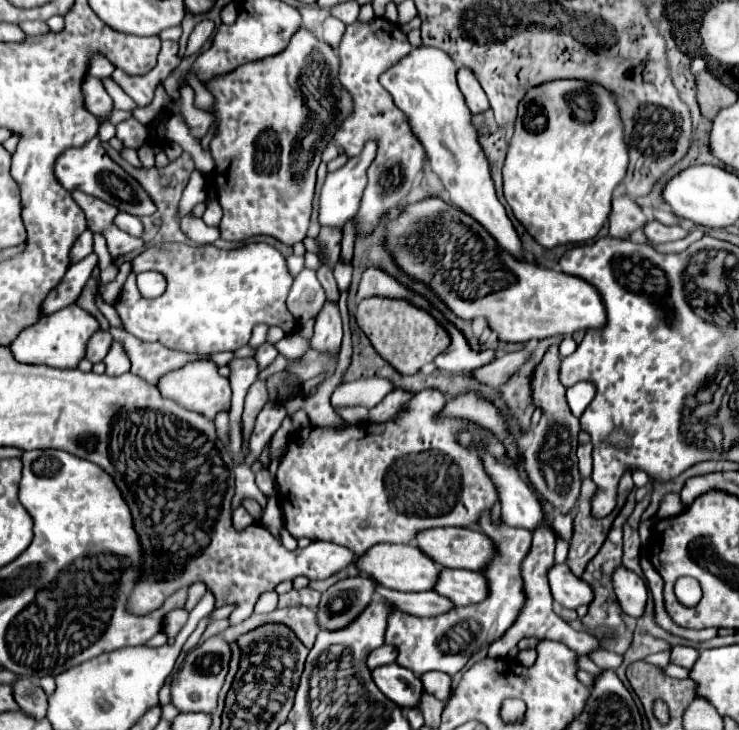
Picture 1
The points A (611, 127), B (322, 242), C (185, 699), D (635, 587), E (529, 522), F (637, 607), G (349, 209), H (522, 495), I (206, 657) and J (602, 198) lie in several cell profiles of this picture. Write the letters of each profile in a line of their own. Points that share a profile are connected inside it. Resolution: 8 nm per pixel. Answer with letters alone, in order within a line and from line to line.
A J
B
C I
D F
E H
G

